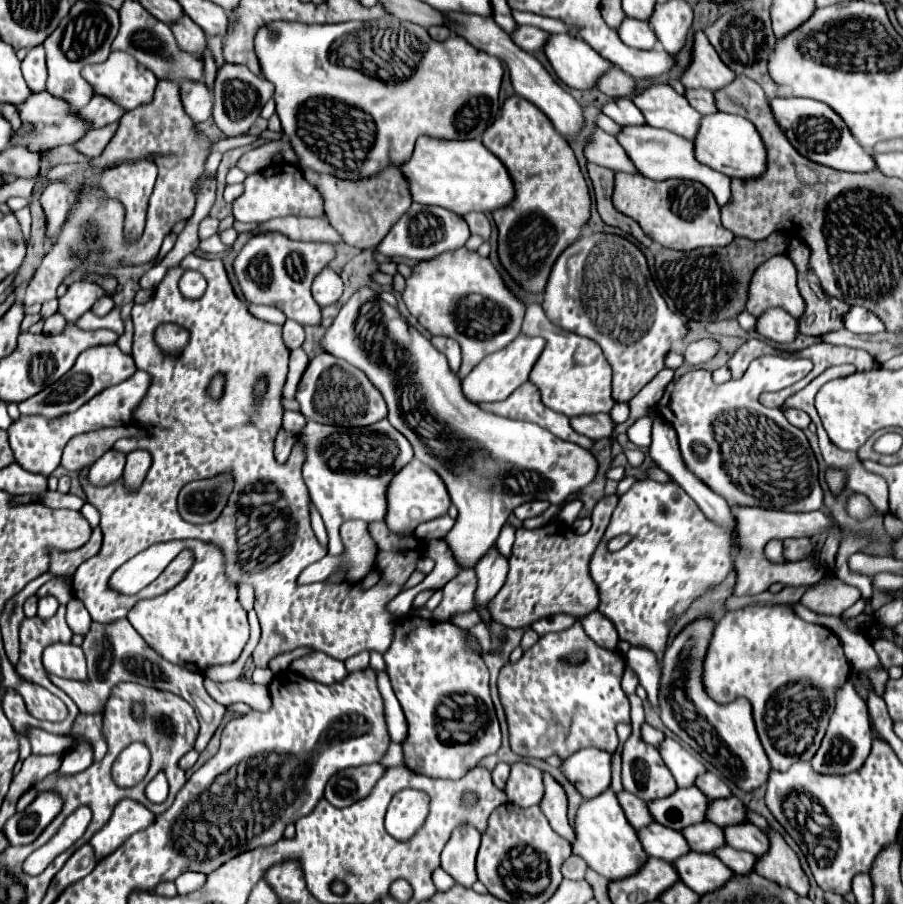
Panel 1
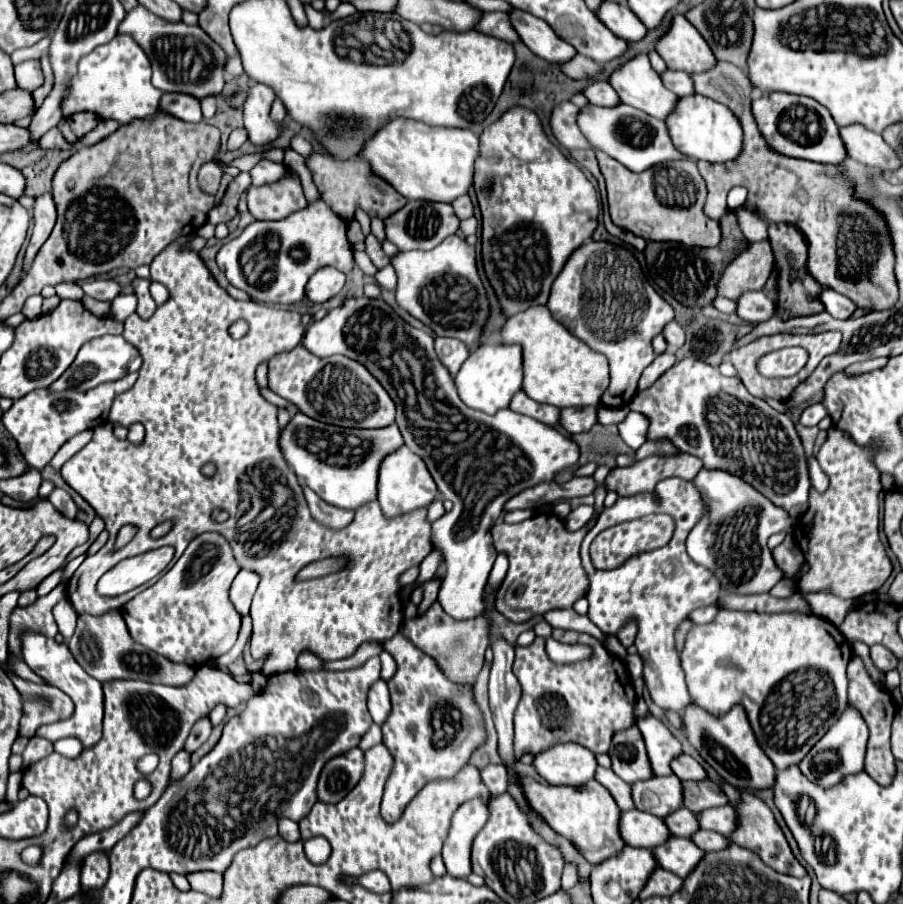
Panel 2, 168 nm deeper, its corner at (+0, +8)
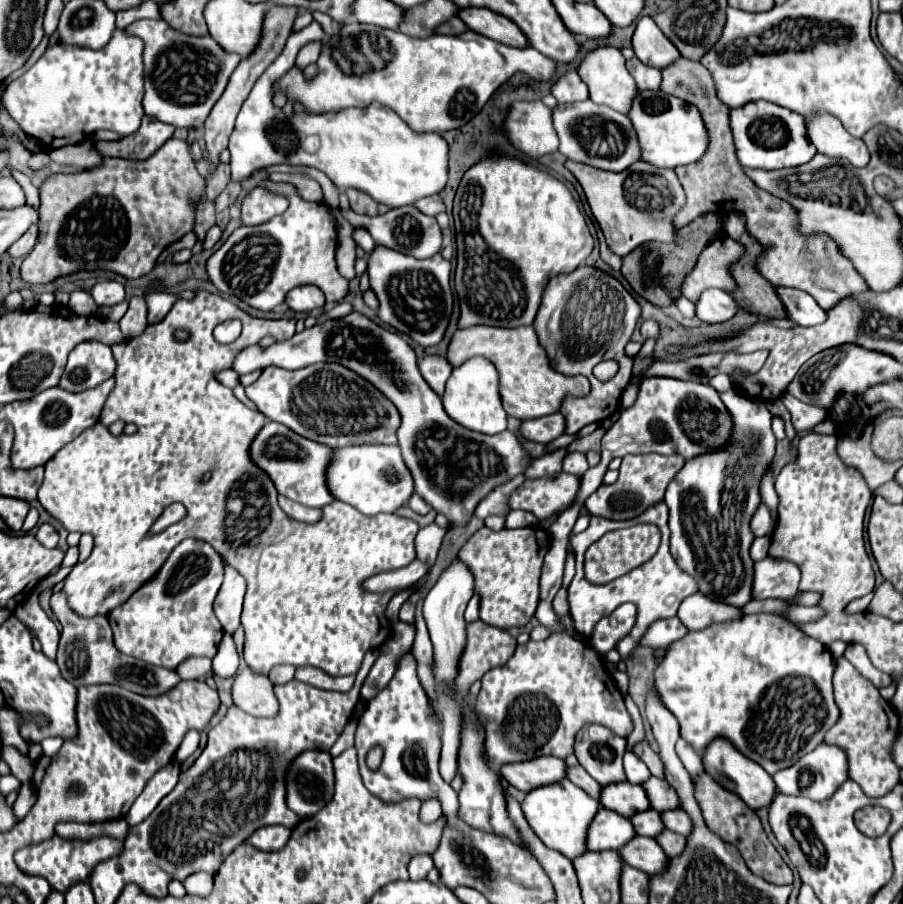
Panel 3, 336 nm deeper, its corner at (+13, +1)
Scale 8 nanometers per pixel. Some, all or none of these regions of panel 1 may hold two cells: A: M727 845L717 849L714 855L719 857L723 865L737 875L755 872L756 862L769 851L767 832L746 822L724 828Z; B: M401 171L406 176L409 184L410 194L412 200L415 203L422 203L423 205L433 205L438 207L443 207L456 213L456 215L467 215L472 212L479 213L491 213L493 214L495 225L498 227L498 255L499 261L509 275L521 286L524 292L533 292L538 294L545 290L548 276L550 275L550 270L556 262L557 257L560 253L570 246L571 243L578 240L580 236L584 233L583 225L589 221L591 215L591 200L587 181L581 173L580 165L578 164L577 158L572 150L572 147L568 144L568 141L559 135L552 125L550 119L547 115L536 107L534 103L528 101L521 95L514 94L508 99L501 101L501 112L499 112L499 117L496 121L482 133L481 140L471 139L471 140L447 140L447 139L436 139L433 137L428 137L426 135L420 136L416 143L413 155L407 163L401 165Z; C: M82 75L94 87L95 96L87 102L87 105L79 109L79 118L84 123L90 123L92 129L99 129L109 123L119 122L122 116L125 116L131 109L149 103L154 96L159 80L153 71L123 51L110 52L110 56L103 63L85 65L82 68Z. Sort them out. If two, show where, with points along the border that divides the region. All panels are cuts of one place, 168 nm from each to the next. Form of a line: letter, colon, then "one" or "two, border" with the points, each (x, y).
A: two, border (727, 845), (741, 850), (748, 850), (759, 857)
B: two, border (481, 140), (505, 166), (514, 189), (514, 198), (506, 206), (492, 213)
C: two, border (95, 95), (103, 94), (127, 111)

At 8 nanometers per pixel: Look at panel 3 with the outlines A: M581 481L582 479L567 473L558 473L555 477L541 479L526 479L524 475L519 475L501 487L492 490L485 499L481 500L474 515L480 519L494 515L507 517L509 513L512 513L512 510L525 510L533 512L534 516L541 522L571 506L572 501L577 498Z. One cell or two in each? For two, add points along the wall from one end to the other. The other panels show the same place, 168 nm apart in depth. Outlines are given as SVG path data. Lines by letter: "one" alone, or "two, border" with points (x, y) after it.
A: two, border (526, 479), (508, 500), (509, 506), (512, 509)

